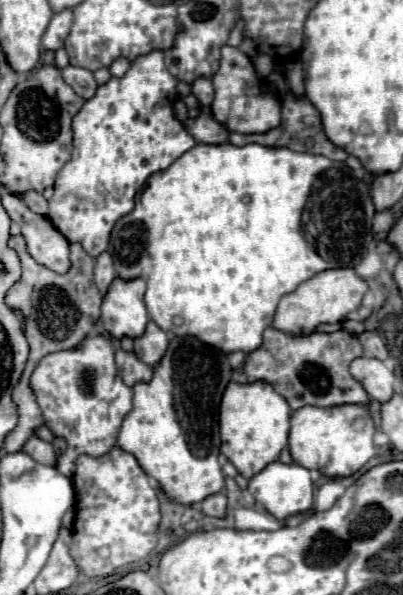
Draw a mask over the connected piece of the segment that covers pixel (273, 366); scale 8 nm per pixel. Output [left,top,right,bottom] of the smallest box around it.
[244,328,368,410]

